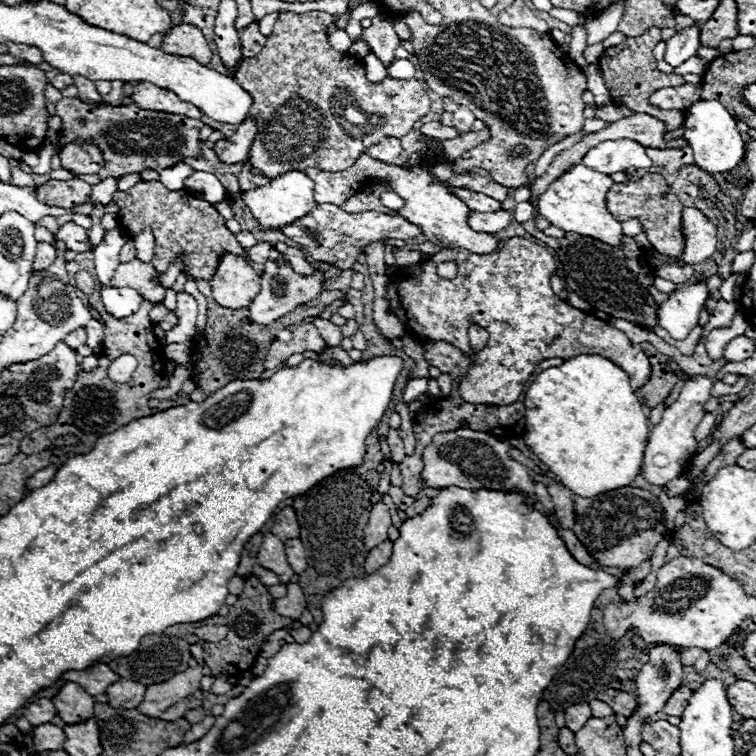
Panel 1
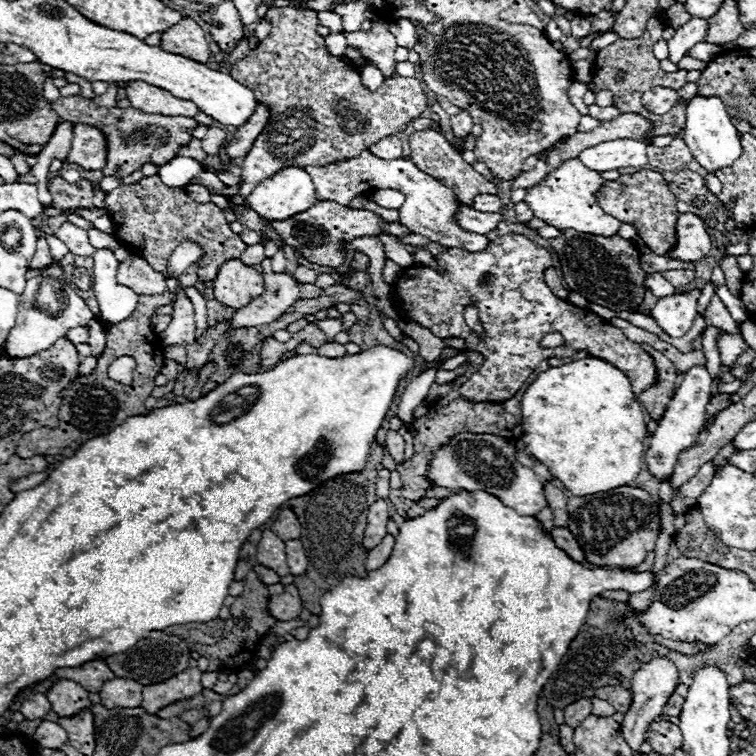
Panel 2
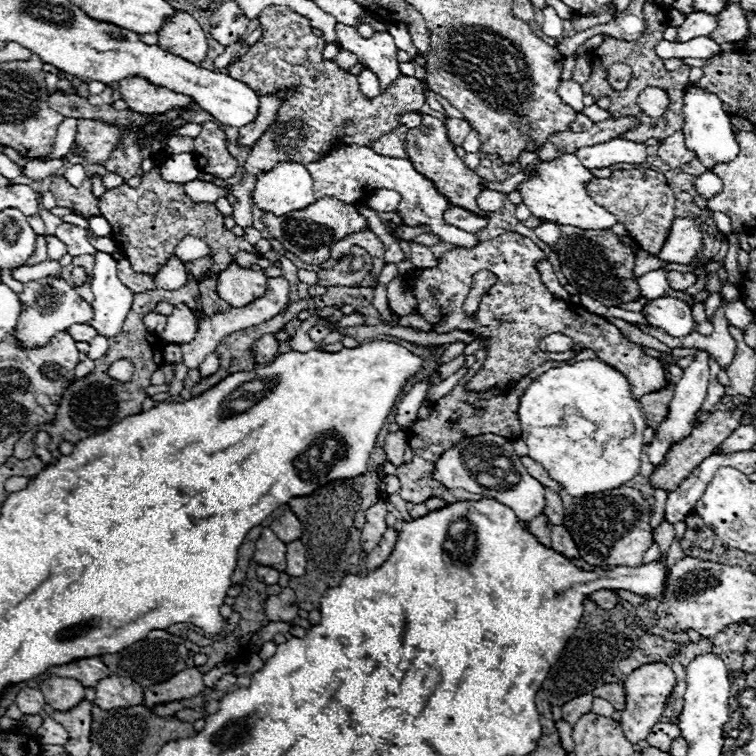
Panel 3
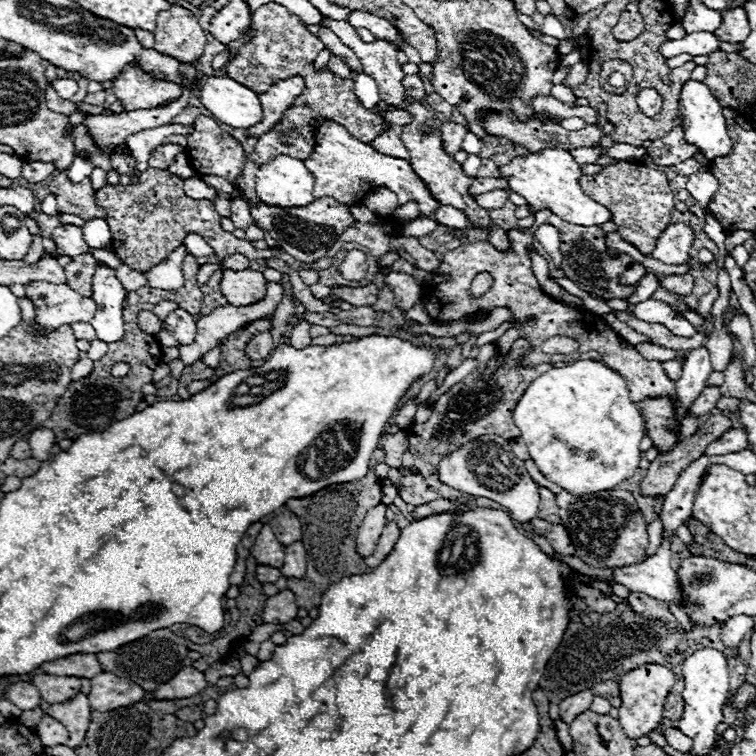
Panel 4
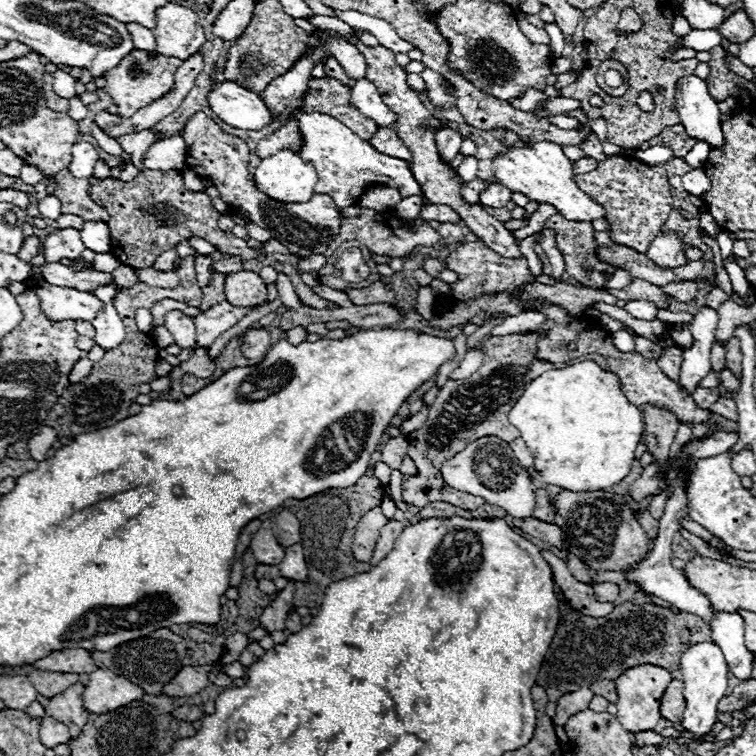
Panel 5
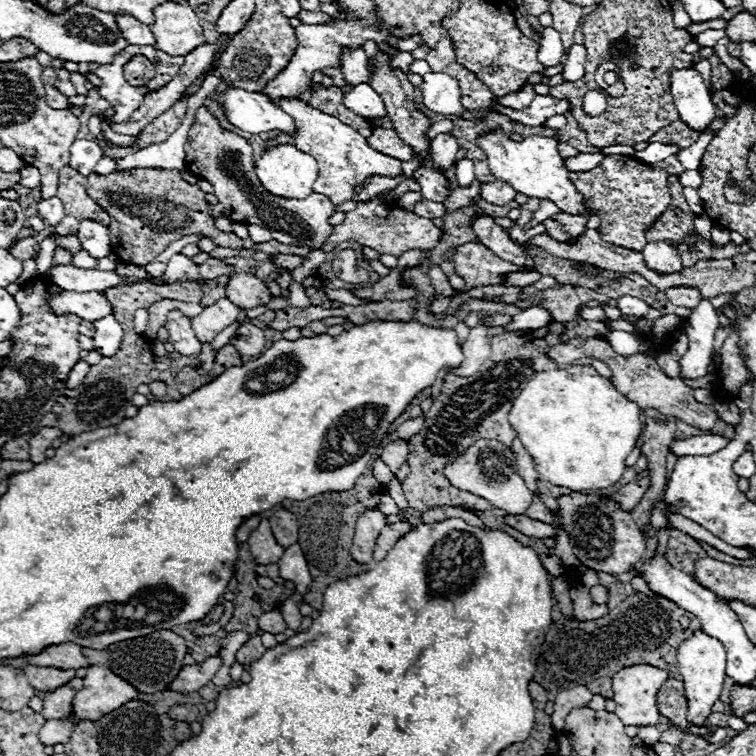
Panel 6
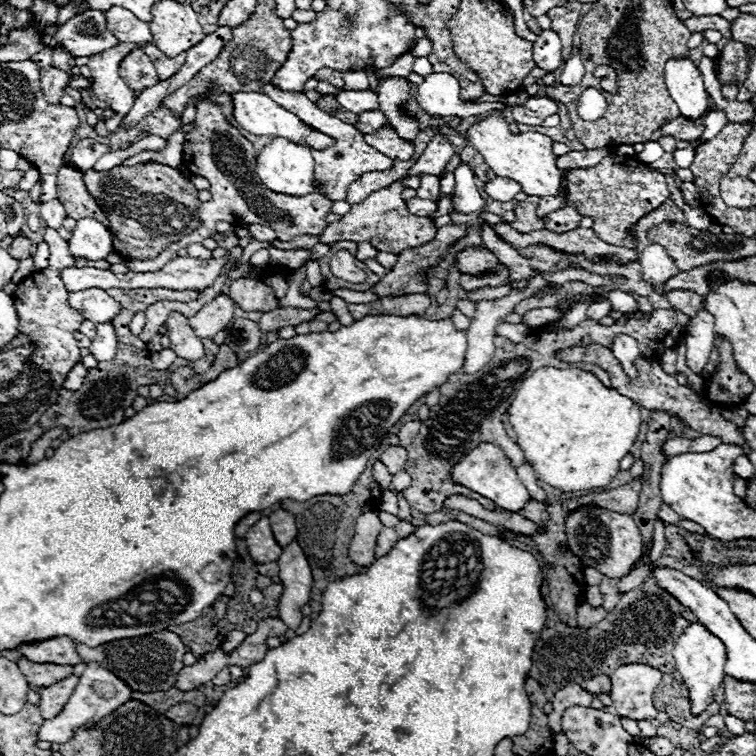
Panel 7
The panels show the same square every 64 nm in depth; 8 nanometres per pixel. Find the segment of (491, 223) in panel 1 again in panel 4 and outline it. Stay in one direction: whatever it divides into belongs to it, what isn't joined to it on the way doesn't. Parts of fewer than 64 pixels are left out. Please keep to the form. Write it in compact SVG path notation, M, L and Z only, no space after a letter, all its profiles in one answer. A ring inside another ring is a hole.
M442 206L442 208L438 208L436 216L438 216L438 220L440 220L444 226L450 226L450 228L460 228L460 230L470 230L470 228L474 228L472 222L464 216L464 212L460 212L458 208L452 208L452 206Z

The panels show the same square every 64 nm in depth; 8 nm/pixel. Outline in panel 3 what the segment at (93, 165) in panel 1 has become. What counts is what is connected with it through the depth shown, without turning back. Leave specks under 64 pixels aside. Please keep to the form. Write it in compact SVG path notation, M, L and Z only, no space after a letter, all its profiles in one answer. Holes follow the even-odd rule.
M78 120L78 132L74 152L80 154L88 164L106 164L114 144L118 144L120 130L110 124L96 120Z

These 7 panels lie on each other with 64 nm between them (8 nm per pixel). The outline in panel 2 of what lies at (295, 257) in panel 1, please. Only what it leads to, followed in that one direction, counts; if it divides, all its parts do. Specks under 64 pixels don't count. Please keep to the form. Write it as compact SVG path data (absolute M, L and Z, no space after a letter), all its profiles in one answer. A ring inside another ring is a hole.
M300 264L300 266L296 268L294 276L299 282L314 284L317 278L317 273L314 270L310 270L310 268L306 268L306 266L302 266L302 264Z

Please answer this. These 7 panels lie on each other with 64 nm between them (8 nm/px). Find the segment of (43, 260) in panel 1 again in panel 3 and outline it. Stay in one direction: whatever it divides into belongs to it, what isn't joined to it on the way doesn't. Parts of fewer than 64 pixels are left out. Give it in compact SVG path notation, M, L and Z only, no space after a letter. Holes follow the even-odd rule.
M38 236L36 238L36 248L34 248L34 254L30 256L30 260L26 260L28 266L34 266L34 264L40 264L48 258L48 252L46 252L46 236Z

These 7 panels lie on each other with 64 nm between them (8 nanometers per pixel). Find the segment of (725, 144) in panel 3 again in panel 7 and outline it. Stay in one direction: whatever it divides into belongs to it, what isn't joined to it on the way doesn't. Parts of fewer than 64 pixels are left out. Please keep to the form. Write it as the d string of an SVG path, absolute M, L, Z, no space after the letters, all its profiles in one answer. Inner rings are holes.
M688 58L668 60L666 64L666 88L678 110L688 120L698 120L710 106L708 92L704 90L702 74Z

